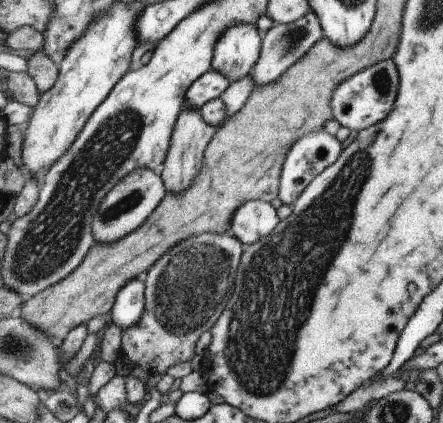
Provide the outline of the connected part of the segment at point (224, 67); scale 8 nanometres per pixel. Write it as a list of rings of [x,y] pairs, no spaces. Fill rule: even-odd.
[[[231,24],[213,46],[210,69],[221,72],[231,83],[239,81],[253,68],[261,40],[255,24]]]

